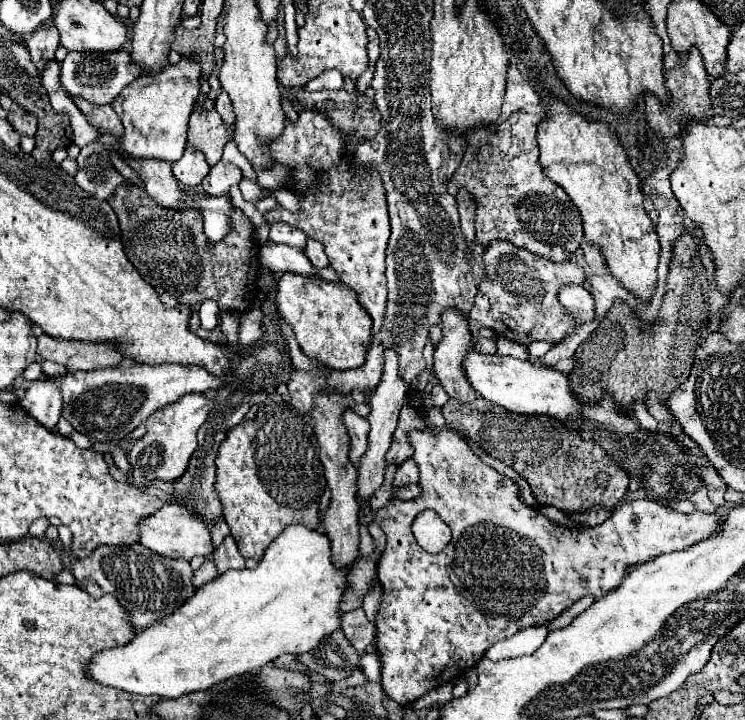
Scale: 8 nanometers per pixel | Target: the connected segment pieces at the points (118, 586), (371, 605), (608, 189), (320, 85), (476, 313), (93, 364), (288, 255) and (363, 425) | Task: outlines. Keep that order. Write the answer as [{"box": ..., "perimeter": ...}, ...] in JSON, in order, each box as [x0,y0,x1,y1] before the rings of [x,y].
[{"box":[67,544,193,630],"perimeter":[[[143,544],[133,546],[113,546],[115,554],[111,554],[111,546],[99,546],[95,548],[87,558],[75,558],[67,566],[67,570],[75,578],[75,586],[89,592],[93,598],[101,598],[103,594],[115,594],[115,598],[121,602],[121,606],[129,612],[131,620],[129,624],[137,630],[145,628],[147,624],[157,622],[163,616],[169,616],[173,610],[177,610],[193,592],[191,576],[193,570],[187,560],[181,558],[165,558]]]},{"box":[363,580,383,622],"perimeter":[[[375,580],[371,590],[367,592],[367,596],[363,598],[363,610],[367,614],[367,618],[373,622],[375,616],[377,616],[377,610],[379,610],[379,604],[381,604],[381,596],[383,596],[383,588],[379,586],[379,582]]]},{"box":[537,92,659,304],"perimeter":[[[545,92],[541,98],[551,110],[551,116],[539,124],[537,132],[543,172],[569,194],[581,214],[585,240],[599,246],[611,274],[625,290],[647,304],[657,284],[659,238],[643,208],[645,196],[639,188],[639,178],[627,162],[625,150],[609,126],[573,114],[567,104]]]},{"box":[305,72,343,90],"perimeter":[[[325,72],[325,76],[319,76],[317,80],[311,80],[305,84],[307,90],[339,90],[343,88],[343,76],[339,72]]]},{"box":[469,240,587,346],"perimeter":[[[493,240],[489,248],[483,254],[483,266],[485,266],[485,280],[479,284],[479,292],[475,296],[475,306],[469,312],[469,330],[475,334],[481,328],[489,328],[495,334],[513,340],[517,344],[529,346],[535,340],[545,340],[545,342],[561,342],[563,338],[569,336],[573,330],[573,318],[565,312],[561,302],[557,300],[557,294],[561,288],[569,284],[579,284],[583,286],[587,282],[587,274],[583,266],[577,262],[565,260],[565,262],[551,262],[545,260],[537,254],[531,254],[525,248],[517,248],[507,240]]]},{"box":[31,326,123,372],"perimeter":[[[31,326],[33,334],[37,336],[37,354],[43,360],[51,360],[57,364],[67,366],[69,372],[75,370],[95,370],[95,368],[107,368],[113,364],[119,364],[123,360],[123,354],[117,346],[111,344],[85,344],[75,340],[53,340],[51,336],[45,336],[41,328]]]},{"box":[261,242,315,276],"perimeter":[[[267,242],[261,248],[261,266],[269,268],[275,274],[293,272],[303,276],[315,276],[315,268],[313,264],[309,264],[309,258],[301,250],[285,244]]]},{"box":[343,410,369,466],"perimeter":[[[347,410],[343,414],[345,426],[349,430],[351,436],[351,448],[349,448],[349,460],[353,462],[353,466],[359,464],[361,456],[367,452],[367,434],[369,434],[369,422],[365,418],[361,418],[359,414],[355,414],[353,410]]]}]

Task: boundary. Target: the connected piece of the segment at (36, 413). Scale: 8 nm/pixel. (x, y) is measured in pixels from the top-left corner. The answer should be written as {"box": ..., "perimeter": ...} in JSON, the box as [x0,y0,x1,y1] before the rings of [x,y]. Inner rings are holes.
{"box":[21,378,63,428],"perimeter":[[[43,378],[27,388],[21,406],[45,428],[55,428],[61,416],[63,400],[61,400],[61,392],[57,392],[57,384],[53,380]]]}

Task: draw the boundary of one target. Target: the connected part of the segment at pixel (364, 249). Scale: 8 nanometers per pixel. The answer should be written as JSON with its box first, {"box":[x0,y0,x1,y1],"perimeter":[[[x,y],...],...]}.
{"box":[263,110,391,336],"perimeter":[[[313,110],[299,112],[299,120],[285,120],[285,130],[269,142],[273,160],[289,168],[291,192],[301,200],[299,212],[289,212],[281,204],[263,218],[267,224],[285,222],[303,230],[309,238],[325,246],[329,264],[341,282],[359,294],[359,304],[373,318],[373,336],[383,324],[387,288],[385,288],[385,248],[391,234],[387,198],[377,168],[367,168],[347,154],[347,142],[331,122]]]}

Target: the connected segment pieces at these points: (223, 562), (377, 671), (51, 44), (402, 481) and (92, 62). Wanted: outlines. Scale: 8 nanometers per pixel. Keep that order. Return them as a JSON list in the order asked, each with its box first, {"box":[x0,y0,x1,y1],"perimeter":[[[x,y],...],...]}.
[{"box":[213,536,245,574],"perimeter":[[[227,536],[225,542],[213,552],[213,562],[219,574],[223,574],[229,568],[245,568],[245,558],[239,554],[237,544],[231,536]]]},{"box":[359,654,381,680],"perimeter":[[[365,654],[365,656],[361,656],[359,666],[361,666],[363,674],[369,680],[379,680],[381,678],[381,660],[379,660],[377,654]]]},{"box":[27,24,59,74],"perimeter":[[[43,24],[29,36],[27,48],[31,52],[31,60],[37,66],[39,74],[45,70],[45,66],[55,60],[55,50],[59,46],[59,32],[55,24]]]},{"box":[393,458,419,488],"perimeter":[[[409,458],[409,460],[405,460],[405,462],[397,468],[393,486],[395,486],[395,488],[401,488],[401,486],[407,486],[407,484],[415,484],[415,482],[419,482],[419,468],[417,468],[417,464]]]},{"box":[61,50,141,104],"perimeter":[[[127,50],[117,52],[69,52],[61,62],[61,84],[71,96],[81,96],[91,104],[111,104],[119,92],[141,76]]]}]

